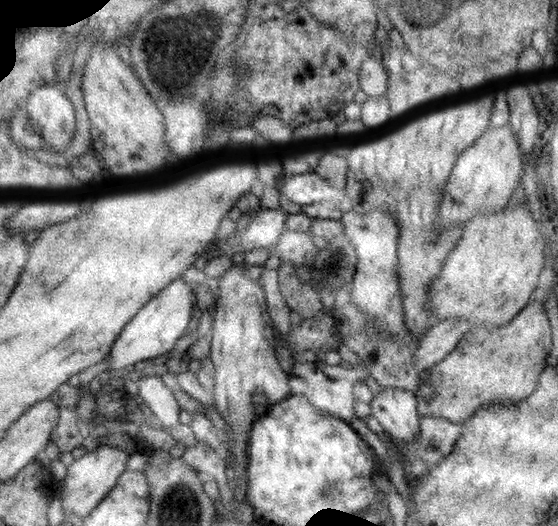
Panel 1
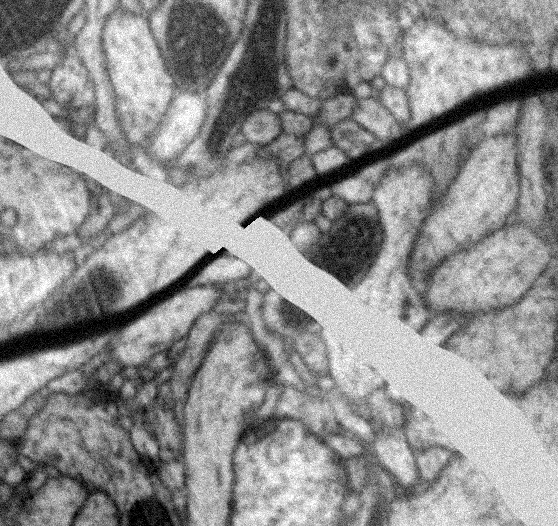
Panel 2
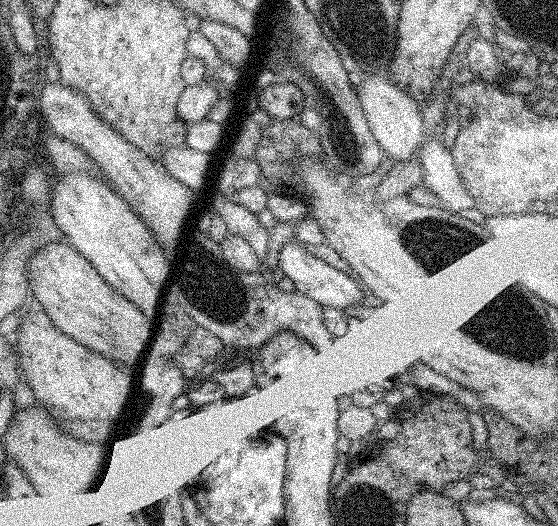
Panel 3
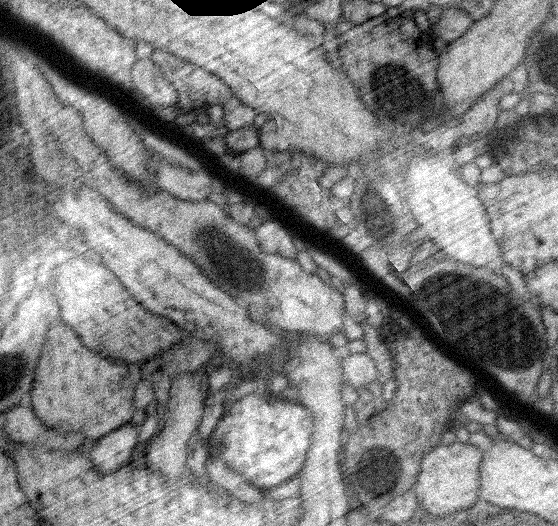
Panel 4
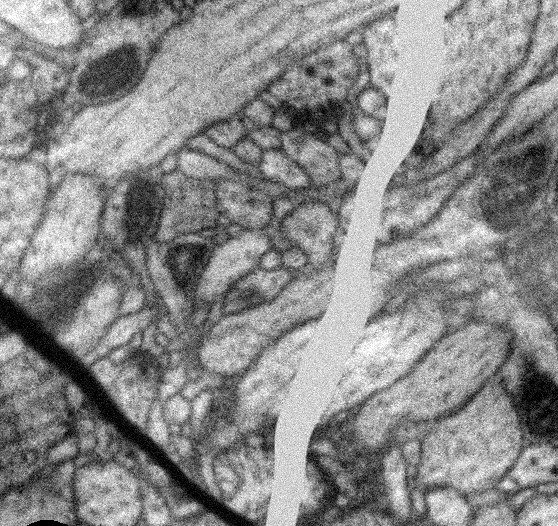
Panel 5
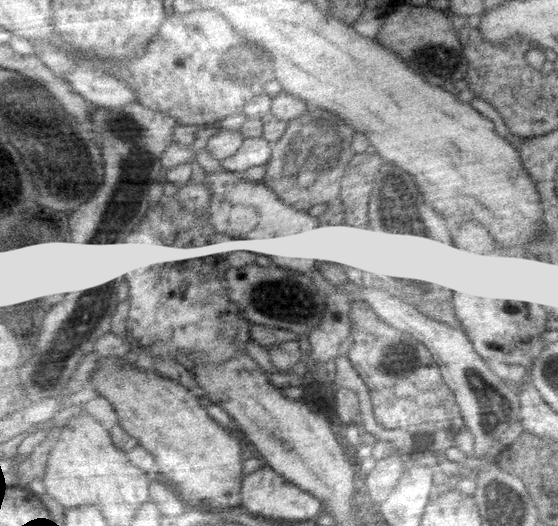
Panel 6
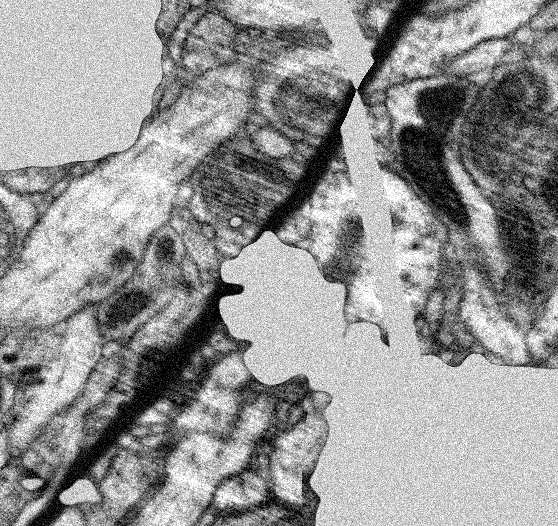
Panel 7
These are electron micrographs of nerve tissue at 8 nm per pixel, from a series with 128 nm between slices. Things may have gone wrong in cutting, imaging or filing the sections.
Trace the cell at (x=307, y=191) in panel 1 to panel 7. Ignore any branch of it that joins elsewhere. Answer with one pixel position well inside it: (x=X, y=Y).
(x=239, y=192)

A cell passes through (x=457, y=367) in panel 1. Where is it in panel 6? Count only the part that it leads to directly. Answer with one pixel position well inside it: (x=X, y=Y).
(x=85, y=467)

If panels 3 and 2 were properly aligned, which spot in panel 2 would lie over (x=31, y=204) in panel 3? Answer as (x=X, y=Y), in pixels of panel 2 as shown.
(x=531, y=205)

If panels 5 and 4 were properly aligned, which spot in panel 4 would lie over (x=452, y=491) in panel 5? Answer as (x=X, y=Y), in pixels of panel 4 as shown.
(x=98, y=447)

